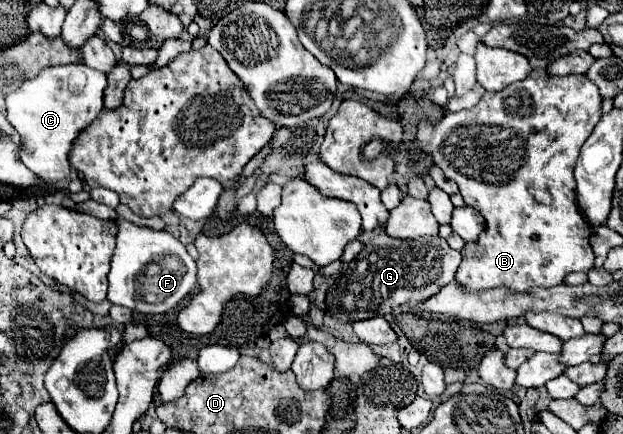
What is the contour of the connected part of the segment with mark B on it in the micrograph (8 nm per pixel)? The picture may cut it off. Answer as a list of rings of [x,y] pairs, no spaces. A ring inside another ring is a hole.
[[[534,69],[528,79],[512,83],[498,95],[484,95],[472,111],[446,113],[440,121],[420,121],[416,137],[398,145],[376,139],[364,147],[364,157],[374,159],[382,153],[402,151],[416,163],[420,155],[430,155],[444,175],[458,183],[464,203],[480,211],[486,219],[484,235],[476,243],[466,243],[462,249],[462,263],[456,279],[468,291],[486,291],[494,287],[508,287],[526,291],[532,287],[560,285],[568,273],[588,271],[594,265],[594,253],[588,243],[592,227],[584,221],[576,207],[574,163],[584,141],[600,121],[600,93],[586,75],[552,77],[544,69]]]

